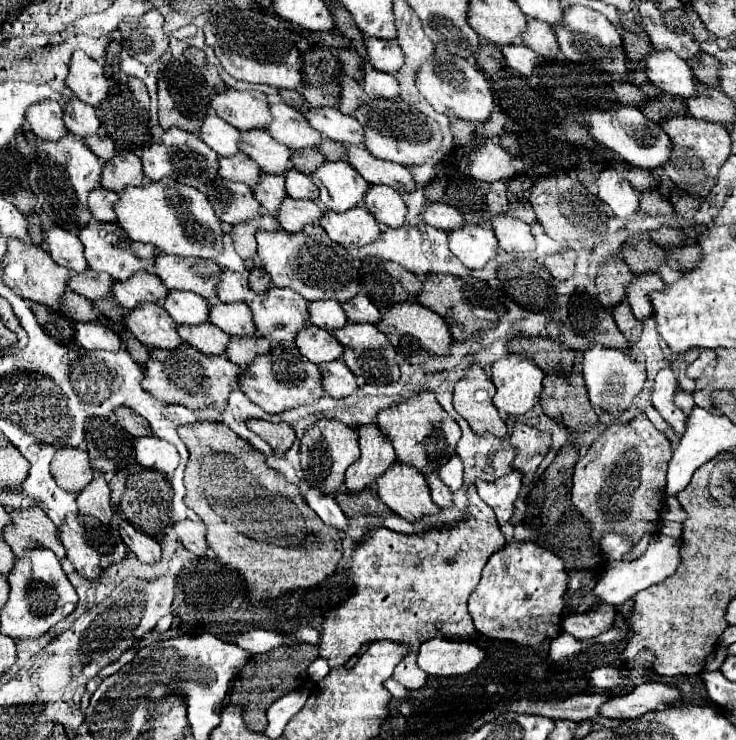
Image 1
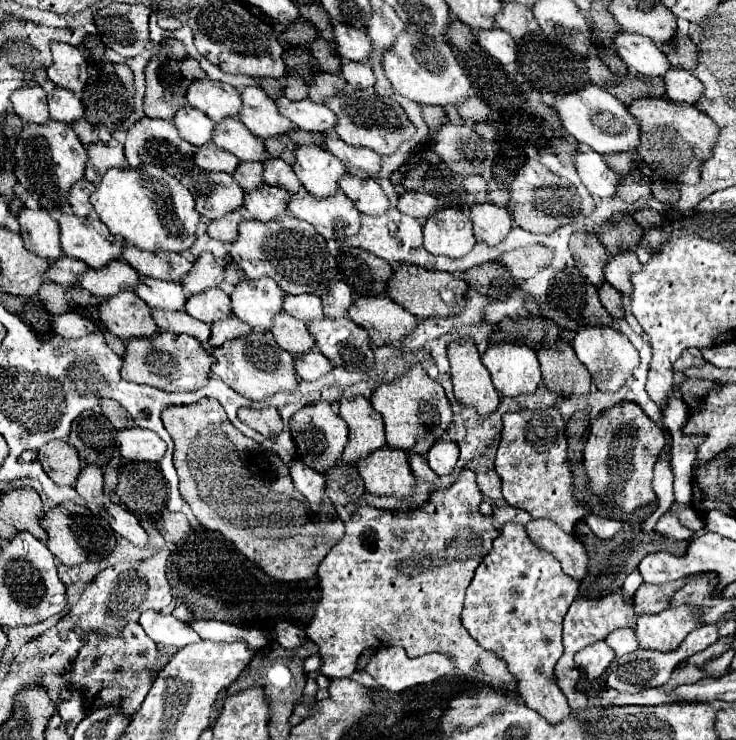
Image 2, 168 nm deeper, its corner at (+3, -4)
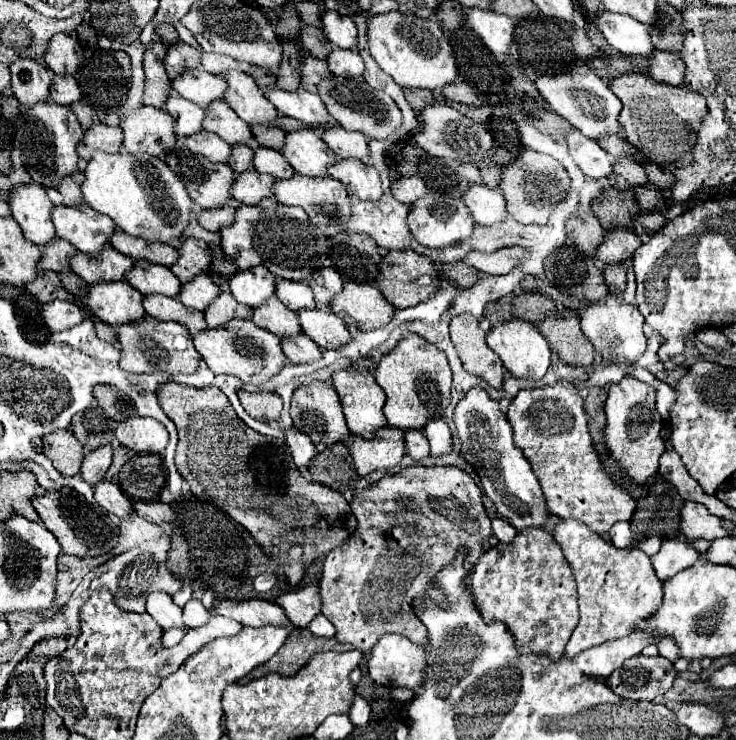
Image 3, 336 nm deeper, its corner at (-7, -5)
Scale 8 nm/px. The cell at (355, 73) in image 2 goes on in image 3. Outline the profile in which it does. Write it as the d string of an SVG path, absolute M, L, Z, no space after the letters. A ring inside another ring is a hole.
M332 49L326 57L328 69L338 75L338 77L354 77L362 79L364 73L364 61L358 51L342 51L342 49Z

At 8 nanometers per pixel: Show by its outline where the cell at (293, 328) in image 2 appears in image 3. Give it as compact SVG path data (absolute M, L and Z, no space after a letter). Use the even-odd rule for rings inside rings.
M278 297L266 299L266 303L262 307L252 309L252 321L258 327L264 327L278 337L294 337L294 335L302 333L298 315L294 311L290 311L288 307L284 307L284 303Z

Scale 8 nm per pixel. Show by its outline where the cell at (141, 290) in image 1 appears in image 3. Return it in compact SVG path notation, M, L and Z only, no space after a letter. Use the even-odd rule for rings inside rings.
M106 247L106 251L98 251L98 255L82 255L74 251L70 257L70 269L80 275L88 285L96 281L124 279L124 273L132 267L132 259L116 251L114 247Z

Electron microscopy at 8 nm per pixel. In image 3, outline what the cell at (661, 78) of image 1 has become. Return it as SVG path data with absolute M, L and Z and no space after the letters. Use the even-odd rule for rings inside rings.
M602 9L594 17L594 23L616 51L624 55L640 55L640 57L652 55L654 47L650 43L648 27L638 23L634 17Z

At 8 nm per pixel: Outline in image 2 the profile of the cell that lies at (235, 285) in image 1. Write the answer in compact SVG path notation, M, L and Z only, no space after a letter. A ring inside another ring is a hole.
M204 252L198 256L192 272L184 278L182 286L190 294L200 294L200 290L216 288L224 282L224 266L212 254Z

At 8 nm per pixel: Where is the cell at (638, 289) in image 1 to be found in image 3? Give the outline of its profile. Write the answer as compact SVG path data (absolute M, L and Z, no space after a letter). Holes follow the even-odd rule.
M614 227L604 231L604 241L596 247L596 259L604 259L604 263L622 263L632 259L638 245L642 245L642 241L632 229Z

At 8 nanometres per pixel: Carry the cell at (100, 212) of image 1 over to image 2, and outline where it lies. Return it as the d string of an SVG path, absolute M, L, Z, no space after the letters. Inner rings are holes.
M80 180L70 188L68 202L70 202L76 216L90 216L92 214L92 204L90 204L92 190L96 190L96 186L88 180Z

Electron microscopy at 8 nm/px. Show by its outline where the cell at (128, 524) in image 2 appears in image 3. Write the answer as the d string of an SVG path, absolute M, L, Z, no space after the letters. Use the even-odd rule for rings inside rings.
M102 479L102 483L96 483L94 485L94 499L98 505L102 505L106 511L114 513L120 519L126 519L132 515L132 503L120 491L120 487L112 481Z

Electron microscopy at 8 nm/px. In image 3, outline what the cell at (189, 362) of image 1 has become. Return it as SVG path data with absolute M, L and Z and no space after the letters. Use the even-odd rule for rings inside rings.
M146 315L142 323L126 323L118 327L118 345L120 345L118 365L132 373L154 373L154 371L192 373L200 363L200 355L194 349L190 333L184 325L174 321L162 323L150 315Z

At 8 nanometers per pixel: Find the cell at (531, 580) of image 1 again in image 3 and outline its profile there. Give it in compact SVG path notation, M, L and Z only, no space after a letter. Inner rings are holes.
M528 529L516 535L510 545L496 545L488 553L480 555L474 573L472 573L472 593L474 603L480 609L486 621L502 621L508 625L520 651L524 653L546 653L552 659L558 659L564 653L564 647L578 625L578 593L576 583L570 573L570 565L562 555L562 549L546 529Z

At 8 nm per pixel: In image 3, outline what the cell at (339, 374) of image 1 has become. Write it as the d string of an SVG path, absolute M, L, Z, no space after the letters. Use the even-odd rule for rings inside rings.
M304 333L296 337L280 337L280 343L282 343L282 351L292 363L312 363L322 355L320 347L314 345L312 339L306 337Z

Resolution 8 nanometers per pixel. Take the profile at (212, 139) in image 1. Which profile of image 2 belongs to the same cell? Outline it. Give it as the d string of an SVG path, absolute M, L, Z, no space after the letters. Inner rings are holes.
M184 106L182 110L176 112L174 122L176 122L180 136L186 142L194 146L206 146L212 142L212 130L216 124L208 116L204 116L200 110Z

